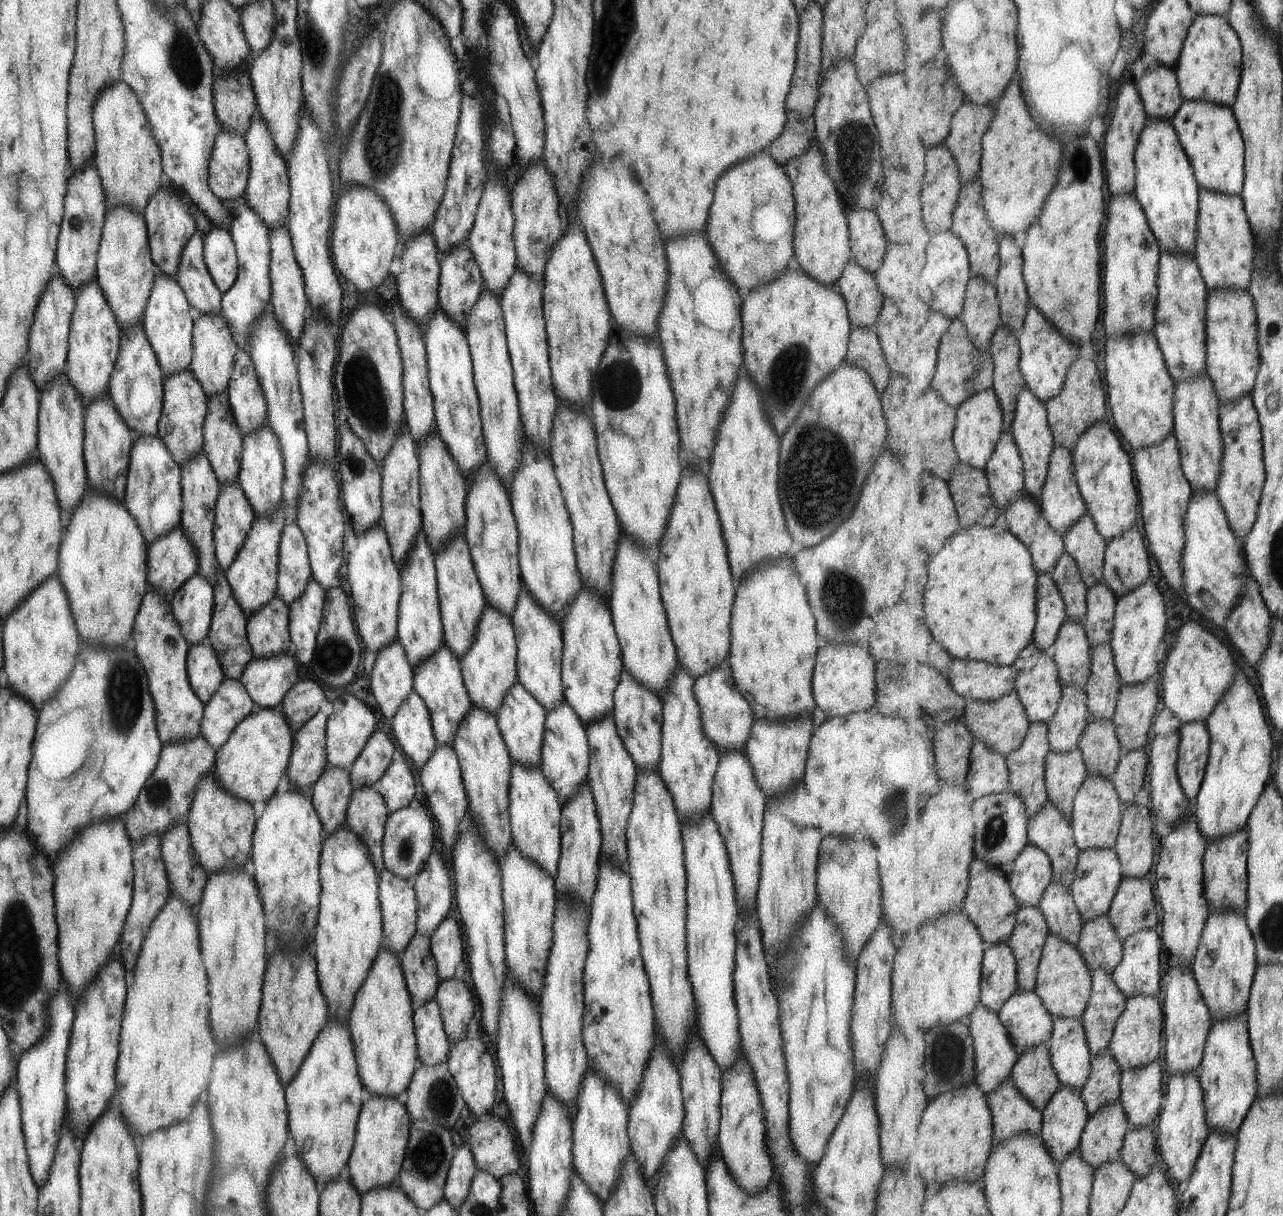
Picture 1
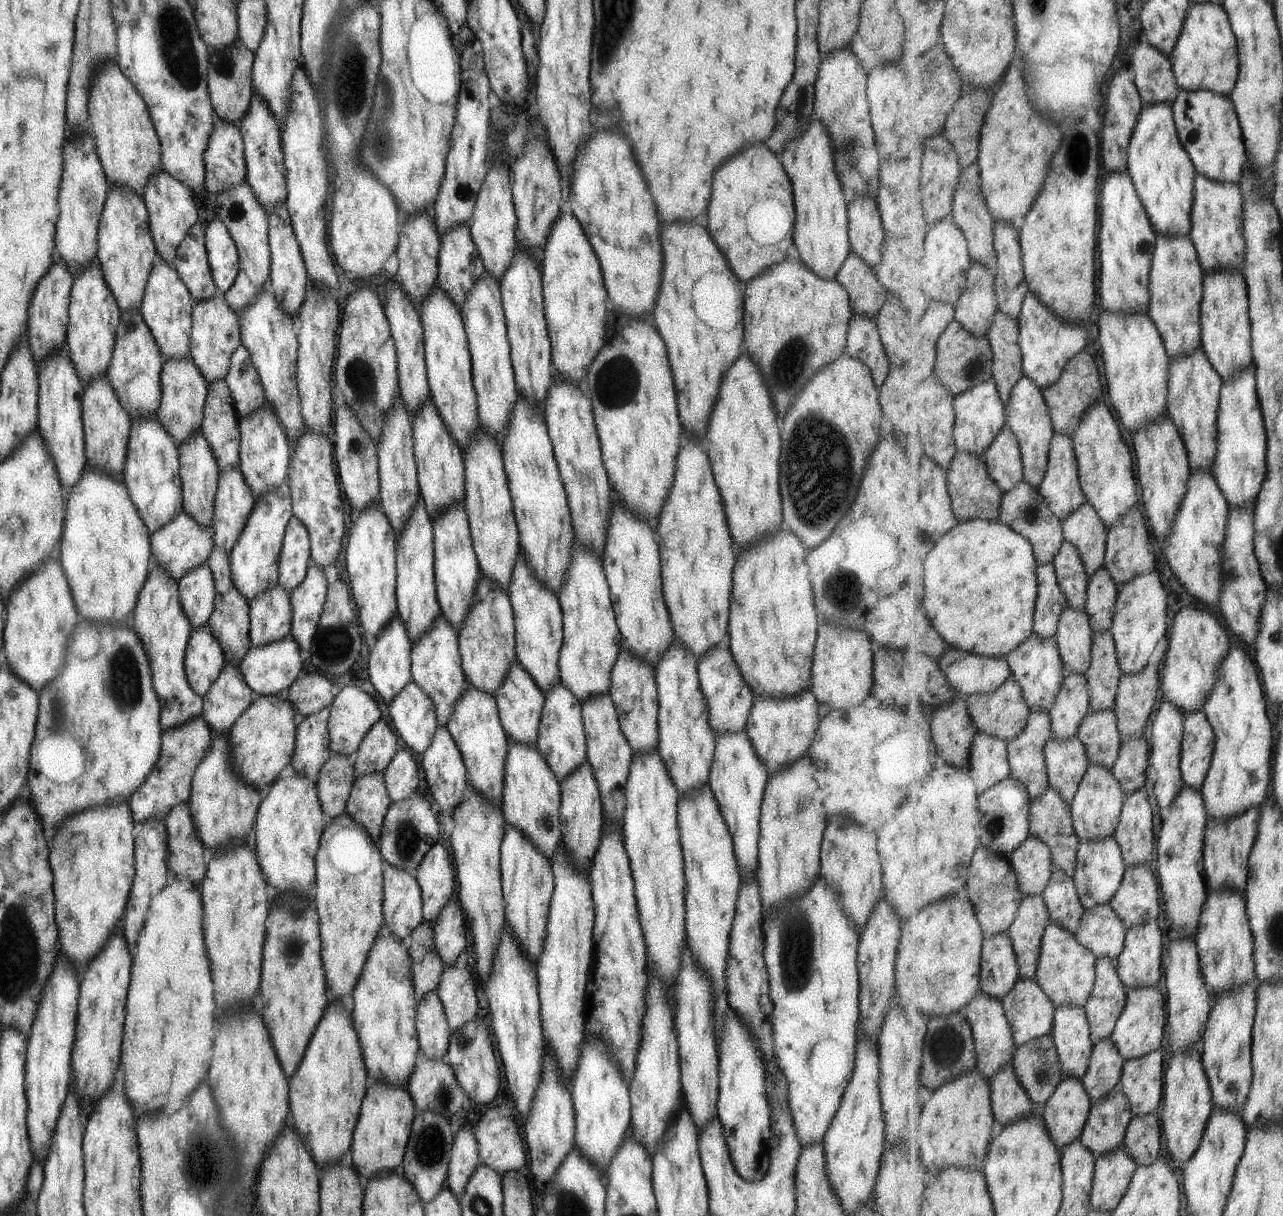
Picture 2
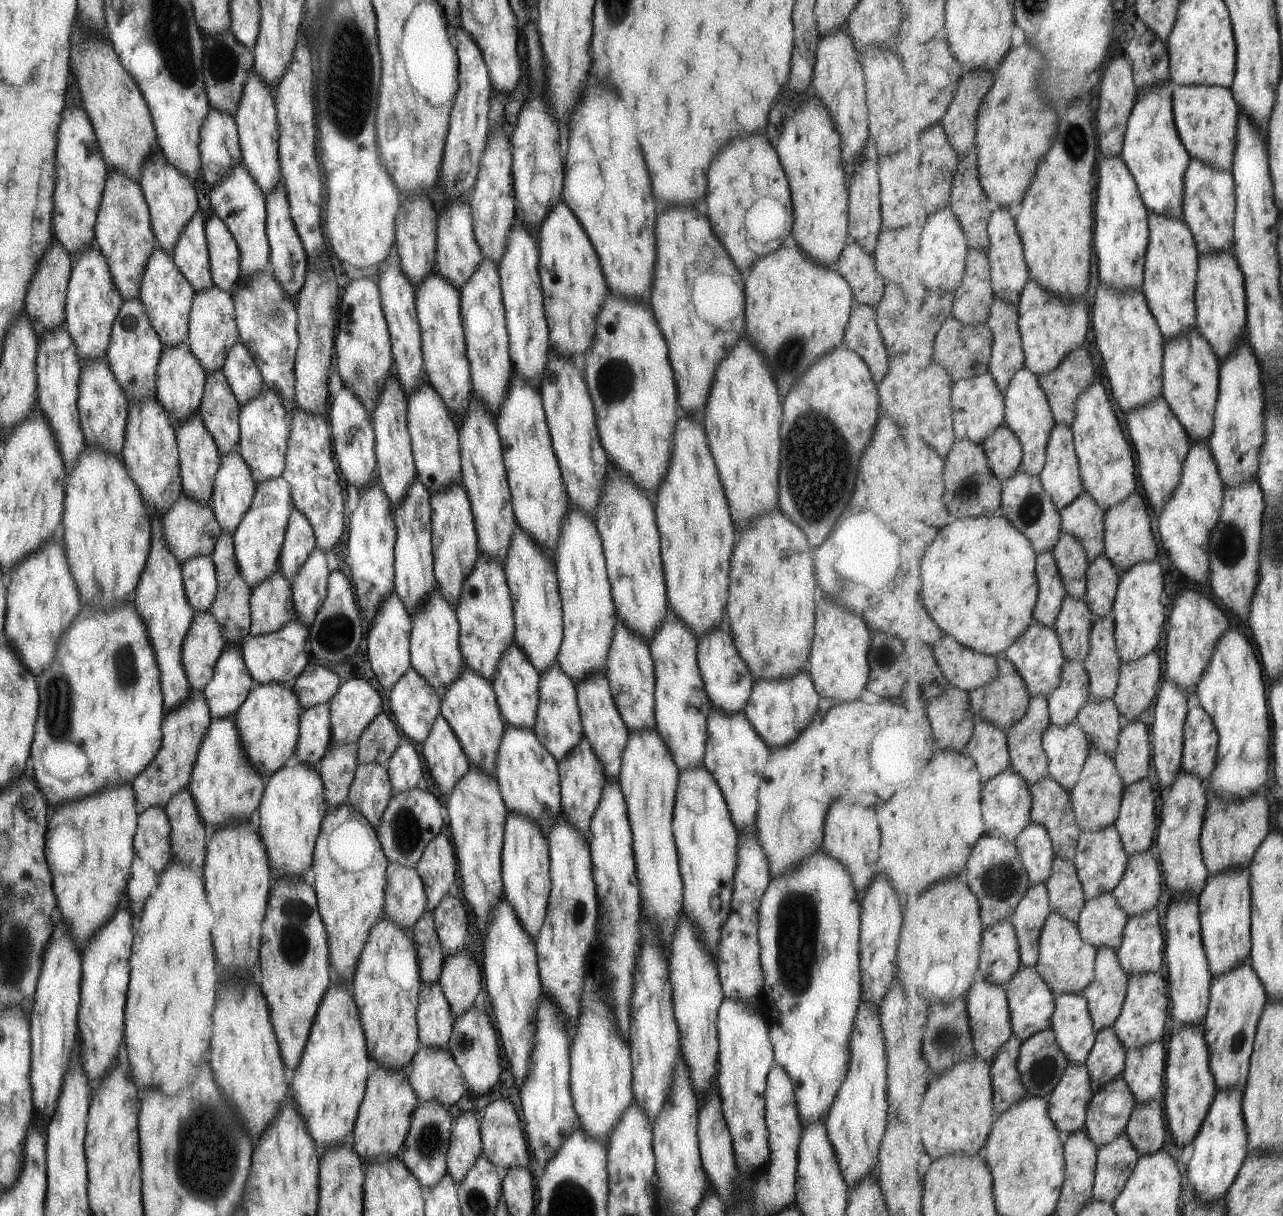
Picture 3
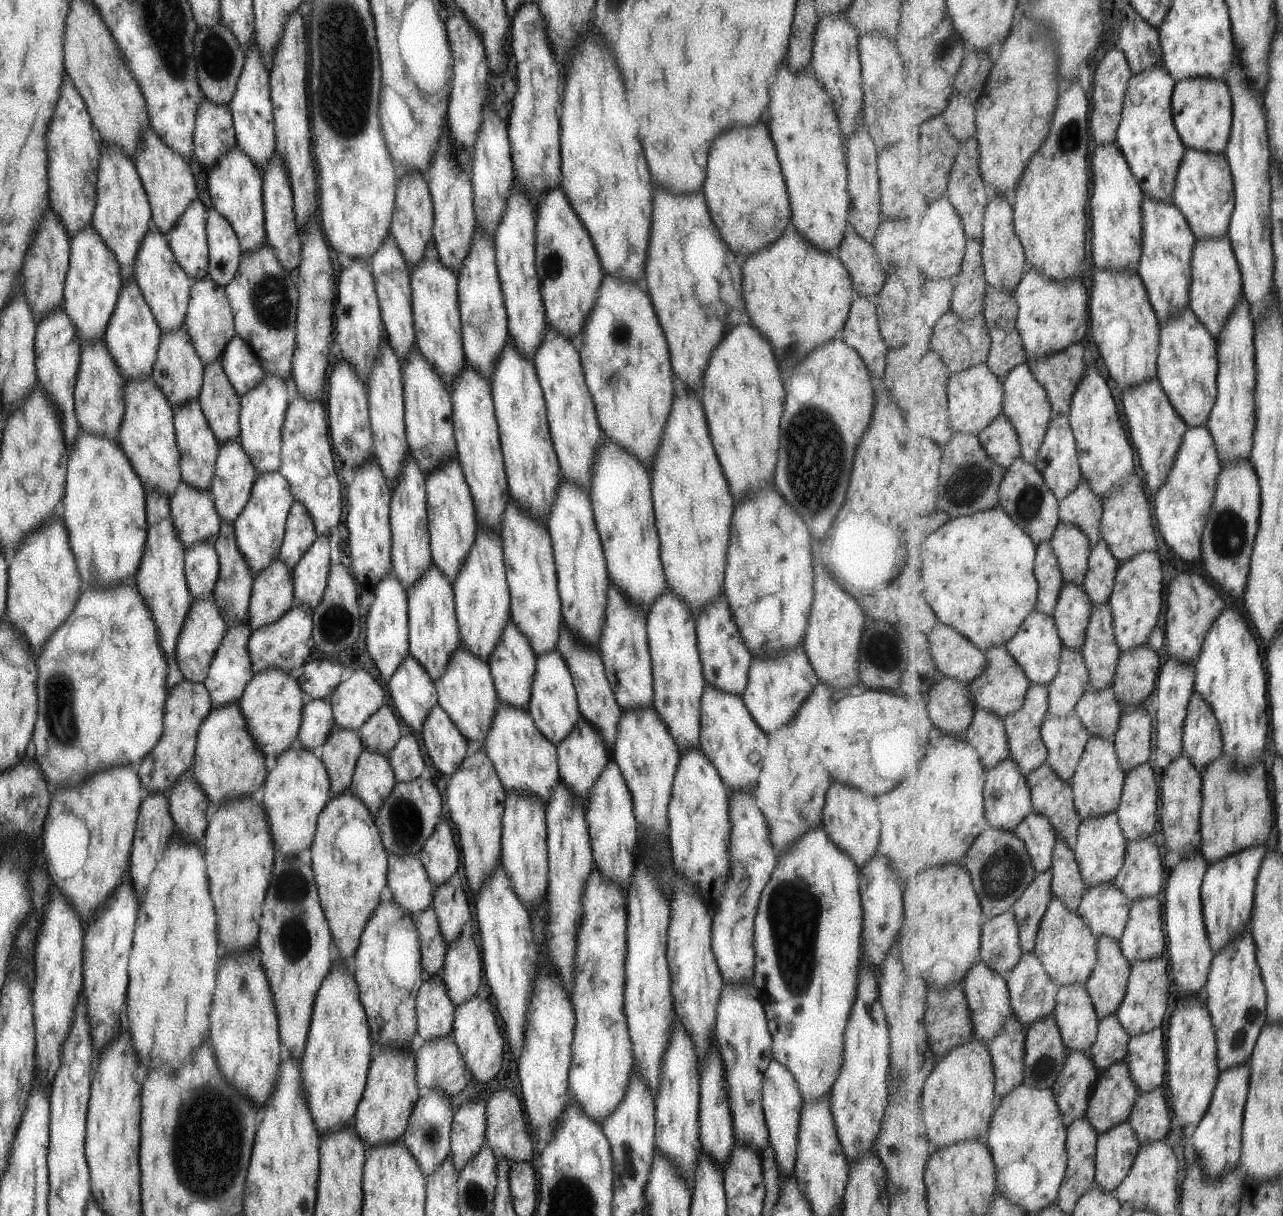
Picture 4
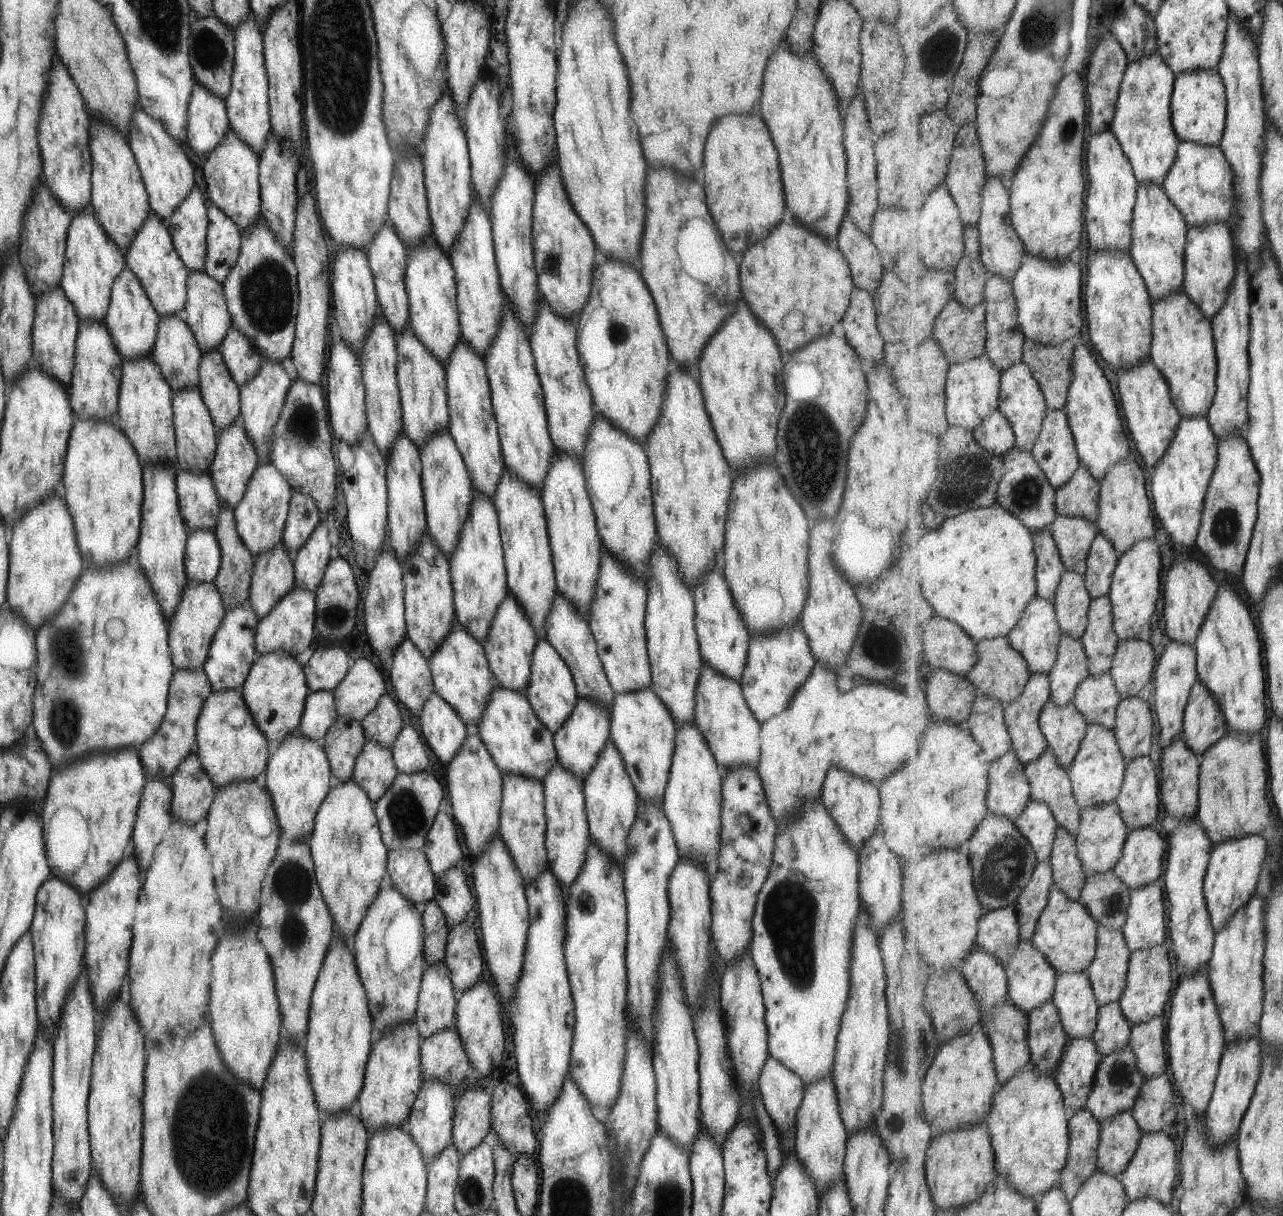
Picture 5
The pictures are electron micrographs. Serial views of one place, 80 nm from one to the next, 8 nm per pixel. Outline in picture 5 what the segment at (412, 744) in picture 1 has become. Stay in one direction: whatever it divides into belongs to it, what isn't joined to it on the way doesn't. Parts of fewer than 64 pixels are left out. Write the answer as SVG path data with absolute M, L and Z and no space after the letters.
M405 636L392 652L387 670L395 700L401 702L411 715L418 715L434 692L427 659Z

